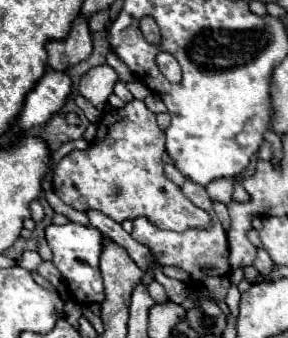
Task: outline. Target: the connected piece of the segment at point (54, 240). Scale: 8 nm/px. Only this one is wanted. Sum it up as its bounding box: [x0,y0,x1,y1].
[45,222,105,304]

